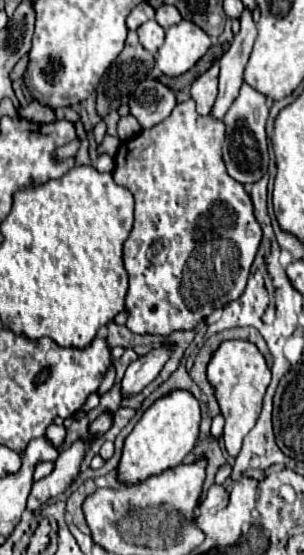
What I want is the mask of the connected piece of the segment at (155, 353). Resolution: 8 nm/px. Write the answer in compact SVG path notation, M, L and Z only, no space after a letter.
M160 346L156 350L150 350L148 354L140 356L136 362L132 362L126 368L126 374L120 382L120 392L124 398L130 398L134 394L140 394L144 386L148 386L158 372L162 370L162 366L166 364L170 356L170 348L168 346Z

